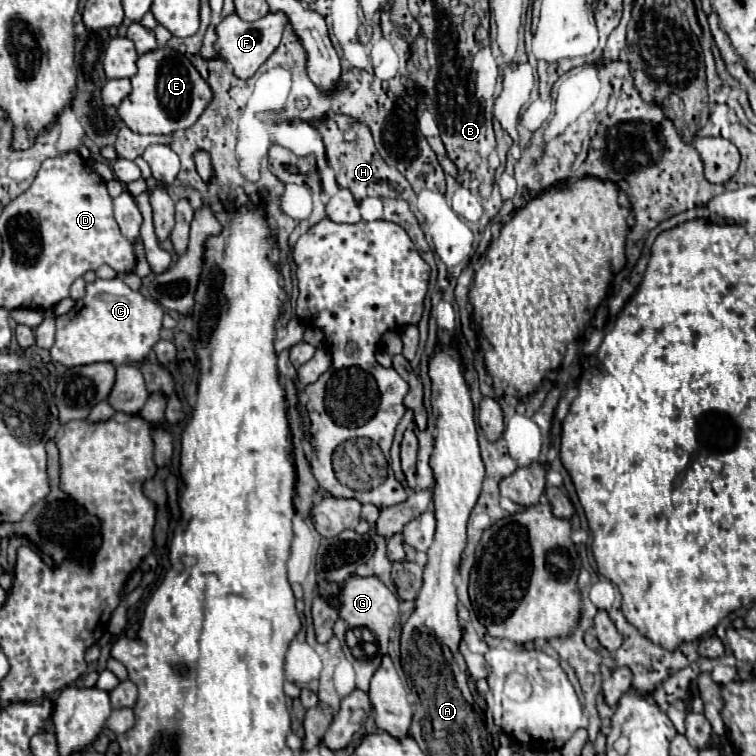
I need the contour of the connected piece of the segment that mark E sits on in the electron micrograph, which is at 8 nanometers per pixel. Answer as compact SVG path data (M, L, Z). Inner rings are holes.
M159 47L139 55L137 75L131 77L133 91L117 107L123 123L141 135L171 135L191 127L213 99L209 83L199 75L193 63L171 47Z

